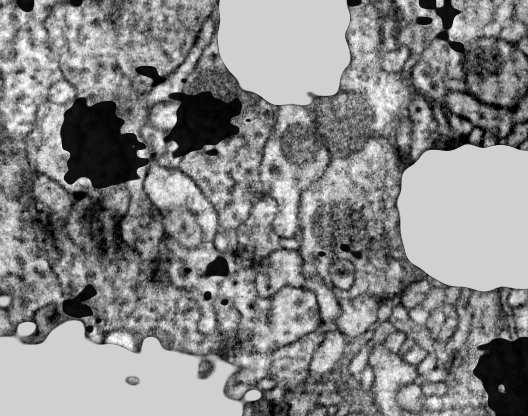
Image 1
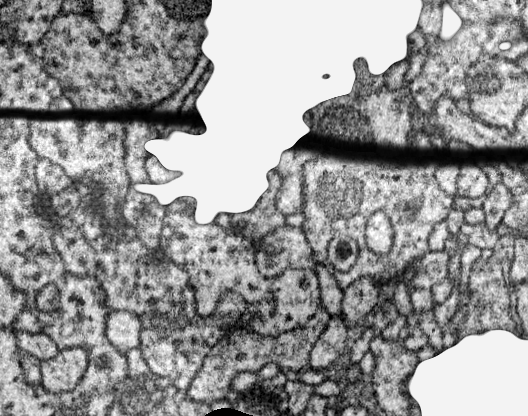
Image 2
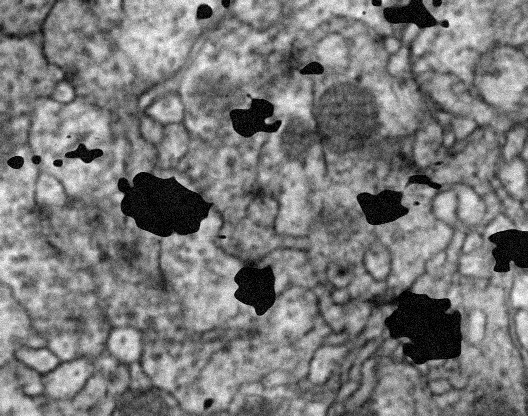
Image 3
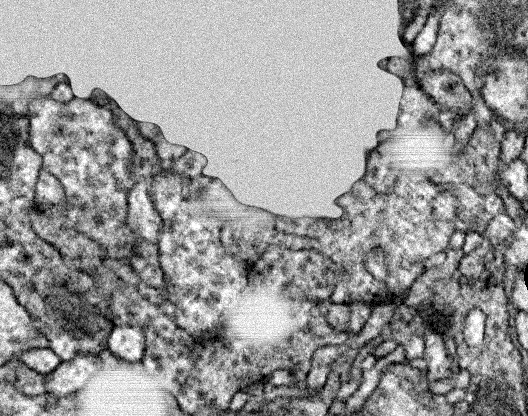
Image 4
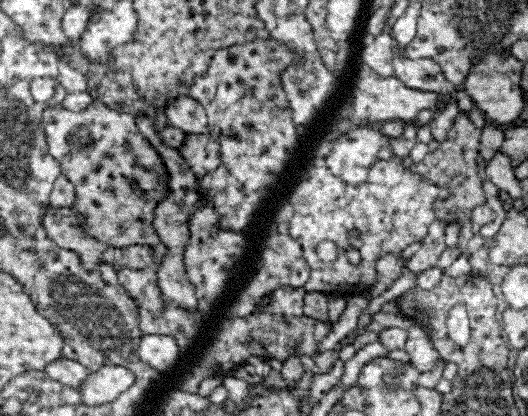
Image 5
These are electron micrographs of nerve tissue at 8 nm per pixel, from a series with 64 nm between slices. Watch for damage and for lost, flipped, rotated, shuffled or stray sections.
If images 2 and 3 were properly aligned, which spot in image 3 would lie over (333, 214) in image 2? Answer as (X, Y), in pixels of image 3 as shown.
(331, 240)

